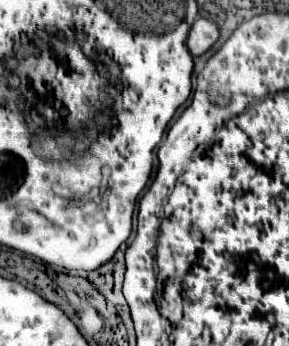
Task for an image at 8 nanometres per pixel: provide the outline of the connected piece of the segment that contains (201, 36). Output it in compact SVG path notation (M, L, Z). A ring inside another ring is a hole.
M200 17L192 29L190 29L190 35L188 35L188 47L190 47L190 53L194 57L198 55L204 55L220 37L220 29L218 25L212 21L212 19L204 19Z

